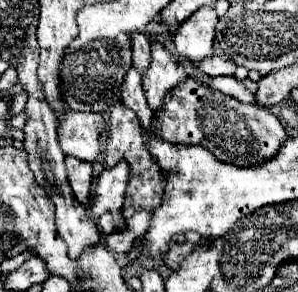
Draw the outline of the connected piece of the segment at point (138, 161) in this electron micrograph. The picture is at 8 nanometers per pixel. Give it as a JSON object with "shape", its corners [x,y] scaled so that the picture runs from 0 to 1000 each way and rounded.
{"shape":[[[396,353],[369,380],[369,408],[362,408],[362,483],[349,497],[349,579],[389,565],[403,545],[423,545],[436,565],[436,620],[430,620],[430,654],[423,654],[409,736],[423,750],[436,750],[450,736],[450,723],[463,723],[463,716],[497,716],[497,723],[523,716],[550,654],[544,586],[530,565],[517,565],[517,538],[503,538],[490,497],[477,497],[470,414],[463,414],[456,387]]]}

